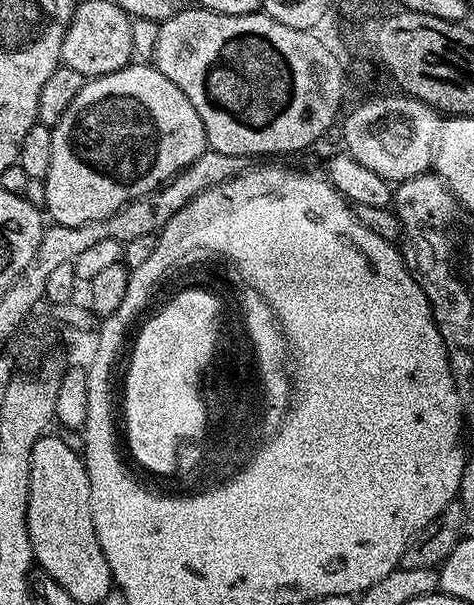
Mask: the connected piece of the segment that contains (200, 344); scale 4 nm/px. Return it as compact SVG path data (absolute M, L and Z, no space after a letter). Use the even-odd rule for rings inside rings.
M185 293L185 295L184 295L184 296L181 296L181 297L178 297L178 299L177 299L177 301L175 301L175 302L174 302L174 303L173 303L173 305L168 305L168 306L163 306L163 307L161 307L161 308L160 308L160 309L159 309L159 311L158 311L158 315L157 315L157 316L156 316L156 321L154 321L154 323L152 323L152 324L150 324L150 325L149 325L149 326L148 326L148 328L145 328L145 333L142 333L142 339L141 339L141 344L138 344L138 343L136 343L136 342L134 342L134 341L133 341L133 342L132 342L132 345L131 345L131 351L132 351L132 352L133 352L133 354L131 354L131 355L130 355L130 357L129 357L129 370L127 370L127 371L126 371L126 373L125 373L125 429L124 429L124 425L123 425L123 437L124 437L124 440L125 440L125 437L126 437L126 439L127 439L127 440L129 440L129 453L130 453L130 455L131 455L131 456L133 456L133 457L134 457L134 459L135 459L135 460L137 460L137 461L138 461L138 463L139 463L139 464L141 464L141 465L142 465L142 467L143 467L143 468L145 468L145 469L146 469L146 471L148 471L148 472L149 472L149 473L150 473L150 474L152 474L152 473L153 473L153 472L155 472L155 471L156 471L156 470L167 470L167 469L170 469L170 466L171 466L171 465L173 465L173 455L174 455L174 450L175 450L175 449L176 449L176 445L177 445L177 441L181 441L181 439L182 439L182 437L189 437L189 435L190 435L190 434L195 434L195 433L197 433L197 431L198 431L198 430L199 430L199 429L201 429L201 422L202 422L202 420L203 420L203 418L204 418L204 413L203 413L203 412L201 412L201 410L200 410L200 409L199 409L199 408L200 408L200 405L201 405L201 403L200 403L200 402L198 402L198 401L197 401L197 398L196 398L196 390L195 390L195 384L196 384L196 373L198 373L198 372L200 372L200 368L201 368L201 365L203 365L203 364L204 364L204 363L205 363L205 361L208 361L208 358L209 358L209 352L211 352L211 348L212 348L212 342L213 342L213 337L214 337L214 336L213 336L213 333L215 333L215 332L216 332L216 330L217 330L217 305L216 305L216 304L214 304L214 300L213 300L213 297L209 297L209 296L206 296L206 295L205 295L205 293ZM172 331L173 331L173 335L174 335L174 337L175 337L175 338L177 338L177 339L181 339L181 338L183 338L183 351L182 351L182 353L181 353L181 352L179 352L179 351L177 351L177 350L179 350L179 349L180 349L180 347L181 347L181 343L180 343L180 341L179 341L179 340L177 340L177 339L175 339L175 340L173 340L173 341L171 341L171 333L172 333Z

